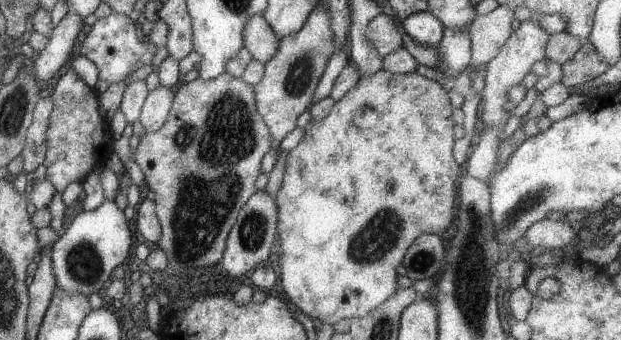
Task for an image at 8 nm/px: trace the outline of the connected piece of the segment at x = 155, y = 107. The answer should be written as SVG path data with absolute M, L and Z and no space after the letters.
M161 86L147 93L137 119L145 133L157 131L163 125L171 108L173 95L174 89Z

